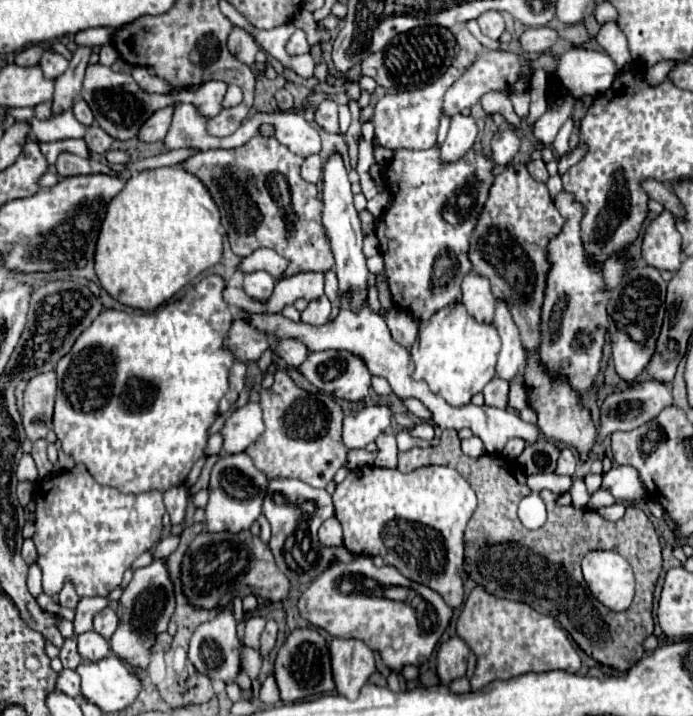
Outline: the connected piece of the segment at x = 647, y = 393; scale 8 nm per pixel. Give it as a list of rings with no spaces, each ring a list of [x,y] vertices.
[[[640,381],[640,383],[632,383],[628,389],[624,391],[616,391],[610,393],[602,407],[600,407],[600,429],[598,429],[598,443],[602,443],[608,435],[616,433],[616,431],[632,431],[648,421],[652,421],[662,409],[666,409],[668,405],[672,405],[672,393],[670,387],[658,383],[658,381]]]

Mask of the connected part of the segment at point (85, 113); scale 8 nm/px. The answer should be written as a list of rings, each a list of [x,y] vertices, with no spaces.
[[[82,99],[74,103],[72,111],[74,111],[74,117],[76,117],[80,123],[84,123],[84,125],[90,125],[90,123],[94,121],[90,107],[88,107],[88,105],[86,105],[86,101],[82,101]]]

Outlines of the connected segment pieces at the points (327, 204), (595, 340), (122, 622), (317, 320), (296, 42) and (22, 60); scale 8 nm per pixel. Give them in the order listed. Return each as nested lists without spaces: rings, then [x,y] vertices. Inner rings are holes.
[[[332,155],[330,161],[324,165],[324,189],[322,189],[322,201],[324,201],[324,213],[322,213],[322,225],[326,231],[326,237],[330,241],[330,249],[334,255],[334,273],[338,279],[338,295],[350,297],[350,309],[360,311],[368,299],[368,267],[366,257],[362,253],[362,229],[360,229],[360,217],[352,203],[351,182],[348,173],[344,169],[344,163],[340,155]]]
[[[564,191],[556,197],[554,205],[566,217],[566,225],[548,247],[552,269],[548,273],[548,287],[542,307],[540,357],[550,371],[568,375],[572,389],[584,393],[594,385],[594,379],[600,371],[602,345],[608,329],[606,303],[610,293],[602,289],[602,267],[586,257],[580,241],[580,221],[584,215],[582,205]]]
[[[152,561],[148,567],[136,569],[130,585],[124,589],[120,601],[118,601],[118,629],[110,637],[110,649],[112,653],[134,667],[136,671],[144,671],[150,663],[152,645],[158,637],[158,633],[164,633],[168,627],[168,621],[174,613],[174,593],[172,593],[172,581],[168,577],[164,561]]]
[[[326,295],[310,301],[310,305],[302,311],[302,323],[308,323],[308,325],[324,325],[330,317],[330,301]]]
[[[296,31],[290,39],[288,39],[288,43],[286,43],[286,51],[288,51],[288,55],[302,55],[302,53],[310,53],[310,45],[308,45],[308,41],[306,41],[306,35],[304,35],[304,31]]]
[[[32,45],[32,47],[24,49],[24,51],[20,51],[20,53],[16,55],[14,63],[16,63],[16,65],[24,65],[24,67],[38,65],[38,63],[40,63],[42,53],[44,53],[44,51],[42,51],[42,47],[40,47],[40,45]]]

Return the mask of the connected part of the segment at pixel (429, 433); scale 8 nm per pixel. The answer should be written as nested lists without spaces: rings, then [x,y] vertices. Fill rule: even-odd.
[[[416,423],[410,429],[410,435],[418,437],[418,439],[432,439],[434,437],[434,427],[430,423]]]

